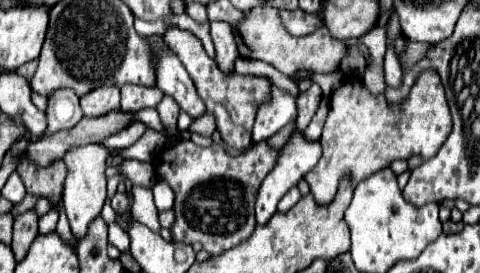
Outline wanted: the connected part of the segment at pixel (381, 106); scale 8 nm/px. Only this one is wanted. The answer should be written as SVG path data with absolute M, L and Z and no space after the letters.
M424 70L416 78L408 98L398 104L388 104L382 94L372 96L360 78L348 76L330 98L330 112L320 140L322 156L304 180L310 184L316 202L328 204L336 196L342 176L350 176L352 184L358 184L394 160L408 160L414 154L428 160L446 142L450 130L452 116L436 70Z

